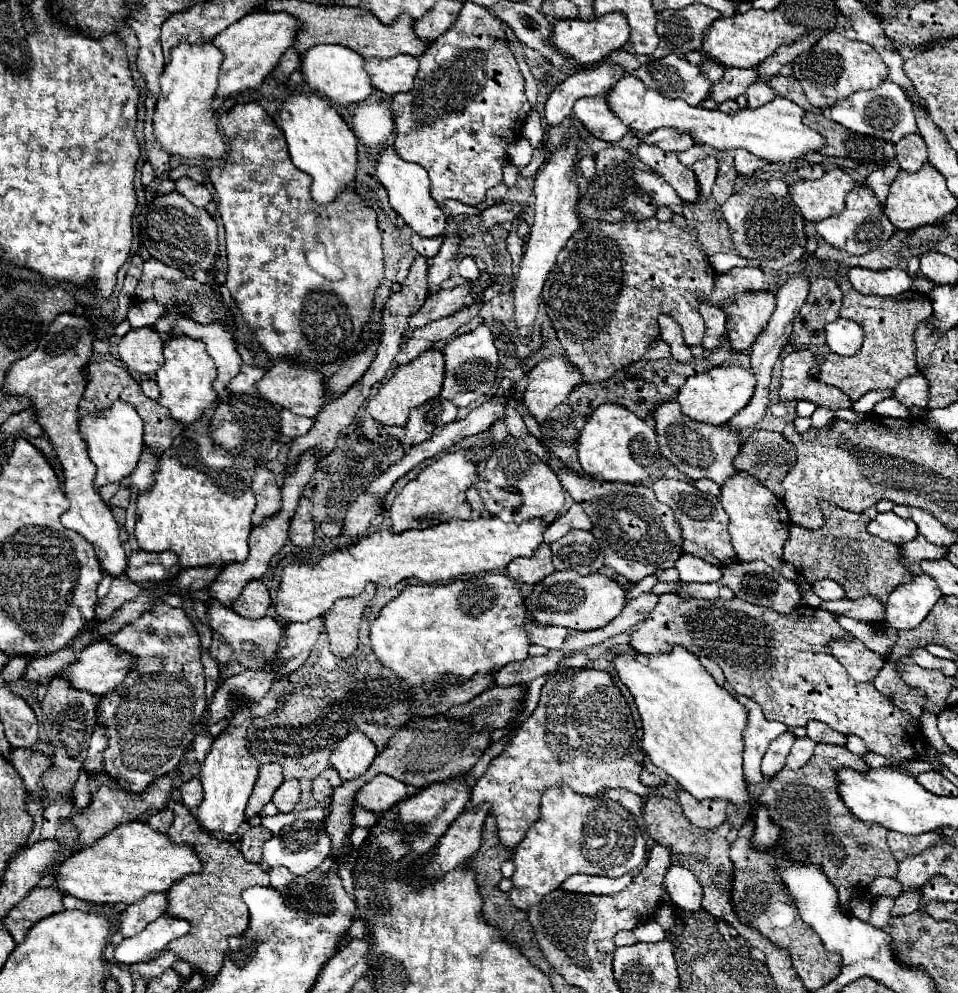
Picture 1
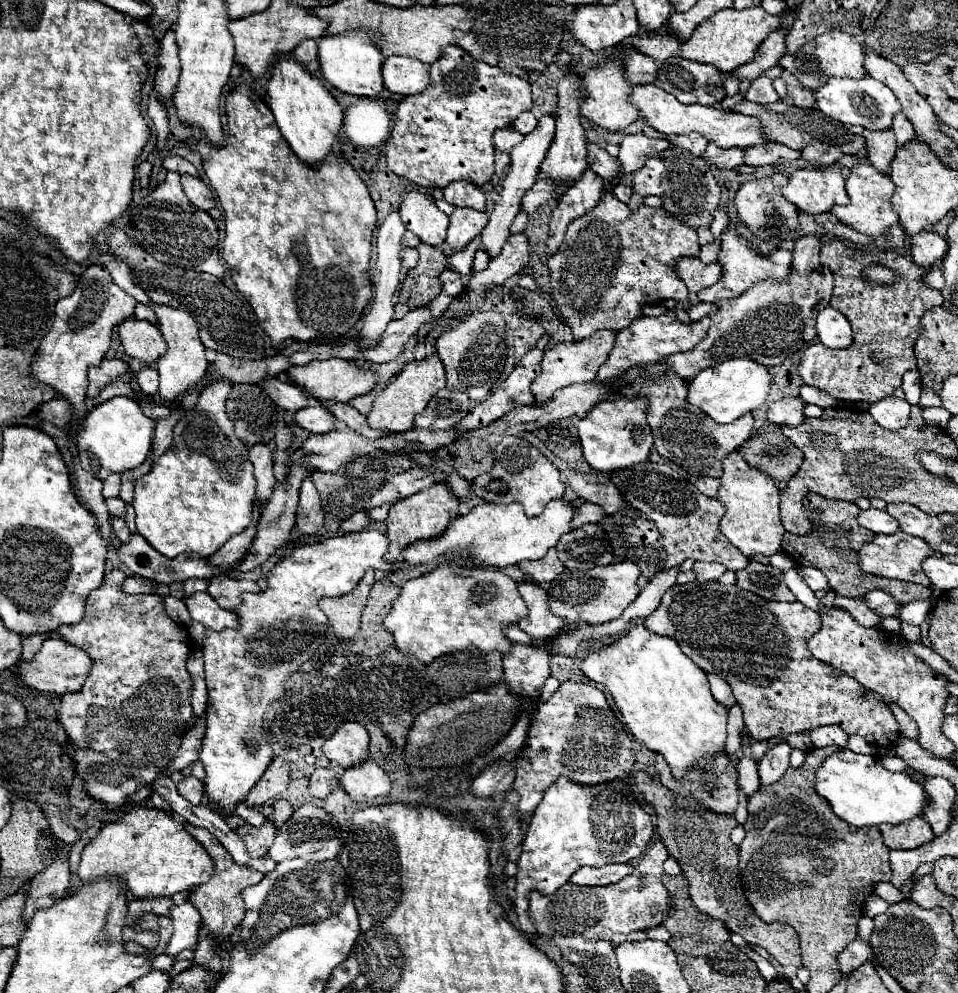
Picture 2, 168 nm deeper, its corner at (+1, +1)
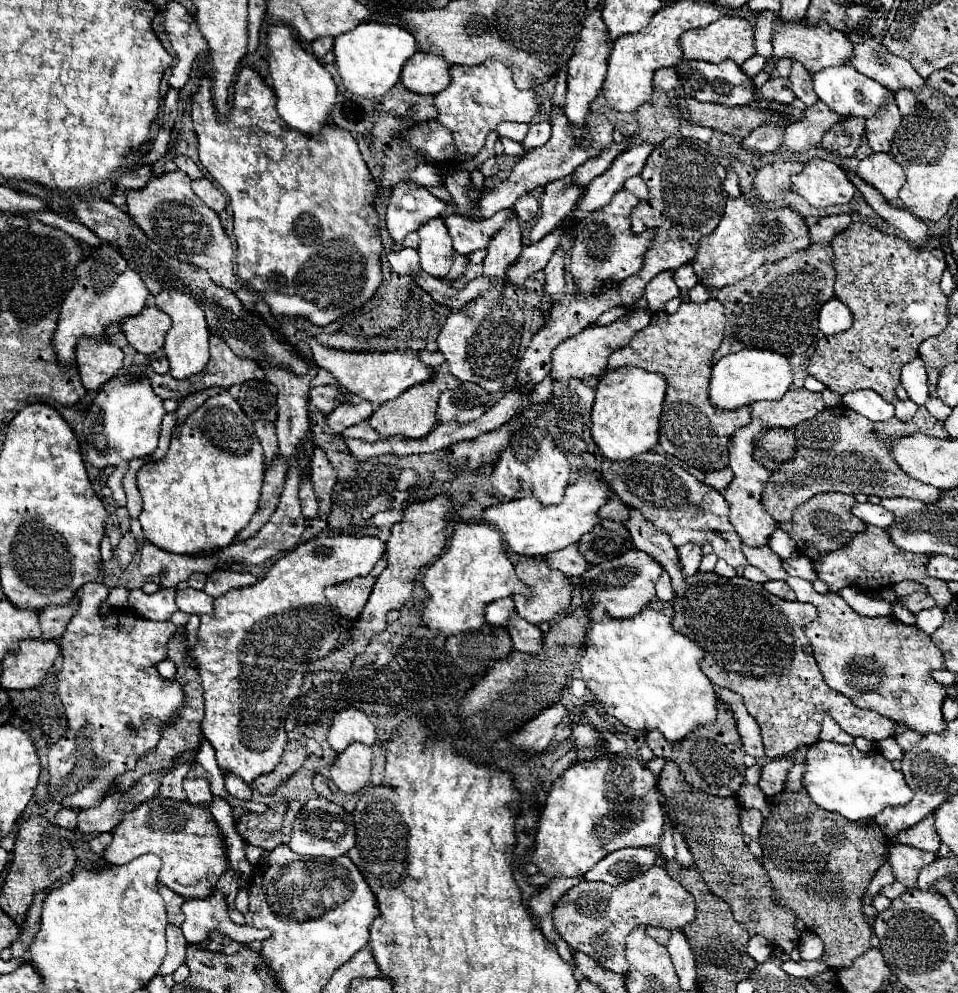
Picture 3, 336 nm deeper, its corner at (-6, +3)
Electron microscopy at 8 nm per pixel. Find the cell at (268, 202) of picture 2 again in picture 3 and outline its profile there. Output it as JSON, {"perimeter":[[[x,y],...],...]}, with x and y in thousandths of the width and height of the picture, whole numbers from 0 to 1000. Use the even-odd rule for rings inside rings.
{"perimeter":[[[255,67],[248,74],[242,112],[236,116],[236,120],[230,120],[223,114],[219,82],[213,80],[211,88],[205,94],[203,104],[200,104],[200,122],[203,122],[203,130],[207,136],[209,164],[217,170],[217,174],[232,186],[232,190],[240,198],[240,206],[242,206],[242,215],[244,215],[244,237],[246,237],[246,245],[248,245],[248,277],[251,277],[253,285],[257,285],[261,291],[265,291],[273,297],[273,301],[282,309],[284,317],[290,321],[292,319],[317,319],[326,327],[340,329],[342,325],[359,319],[361,315],[372,313],[378,307],[382,307],[386,303],[386,299],[390,299],[395,287],[399,285],[399,269],[397,269],[399,243],[395,237],[395,215],[392,215],[392,206],[390,206],[392,184],[384,172],[384,166],[380,164],[380,160],[376,156],[372,140],[365,134],[361,134],[359,130],[353,130],[349,126],[340,128],[340,134],[336,134],[336,142],[324,142],[324,138],[315,138],[313,134],[307,134],[307,130],[303,130],[301,126],[294,126],[294,120],[290,118],[290,112],[286,110],[284,90],[273,82],[273,78],[267,72],[263,72],[259,67]]]}

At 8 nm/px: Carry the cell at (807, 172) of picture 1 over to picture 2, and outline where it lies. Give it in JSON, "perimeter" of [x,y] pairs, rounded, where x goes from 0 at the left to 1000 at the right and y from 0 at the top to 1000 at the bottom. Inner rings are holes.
{"perimeter":[[[847,144],[847,148],[838,150],[838,162],[857,168],[857,166],[870,166],[876,162],[878,158],[878,150],[872,146],[863,146],[863,144]]]}

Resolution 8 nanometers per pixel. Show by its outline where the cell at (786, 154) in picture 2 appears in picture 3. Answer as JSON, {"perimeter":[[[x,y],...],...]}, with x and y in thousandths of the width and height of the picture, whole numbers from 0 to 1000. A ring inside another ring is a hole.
{"perimeter":[[[854,102],[850,108],[841,108],[841,122],[820,128],[814,150],[825,154],[841,154],[843,150],[856,148],[858,136],[877,120],[879,118],[875,118],[875,114],[862,110],[862,106]]]}

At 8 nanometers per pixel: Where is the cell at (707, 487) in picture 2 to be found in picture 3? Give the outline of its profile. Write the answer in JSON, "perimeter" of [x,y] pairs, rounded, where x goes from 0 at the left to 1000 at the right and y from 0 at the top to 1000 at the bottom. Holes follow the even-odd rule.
{"perimeter":[[[758,470],[758,472],[754,472],[754,474],[739,476],[735,486],[737,486],[737,488],[741,488],[741,490],[745,490],[747,494],[752,494],[752,496],[754,496],[754,494],[764,486],[764,474]]]}

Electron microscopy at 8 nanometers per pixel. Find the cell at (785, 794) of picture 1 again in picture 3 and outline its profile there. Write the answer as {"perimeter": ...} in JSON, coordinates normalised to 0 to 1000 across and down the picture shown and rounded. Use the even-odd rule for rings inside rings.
{"perimeter":[[[839,793],[835,797],[818,795],[816,799],[802,803],[802,811],[804,821],[793,835],[791,847],[795,851],[795,873],[806,889],[808,905],[812,911],[831,919],[833,927],[837,927],[843,938],[852,940],[860,948],[860,962],[856,966],[858,970],[862,970],[868,978],[883,976],[896,962],[908,956],[910,936],[900,921],[900,901],[916,873],[925,869],[929,847],[914,827],[889,829],[875,819],[866,819],[850,811]]]}

